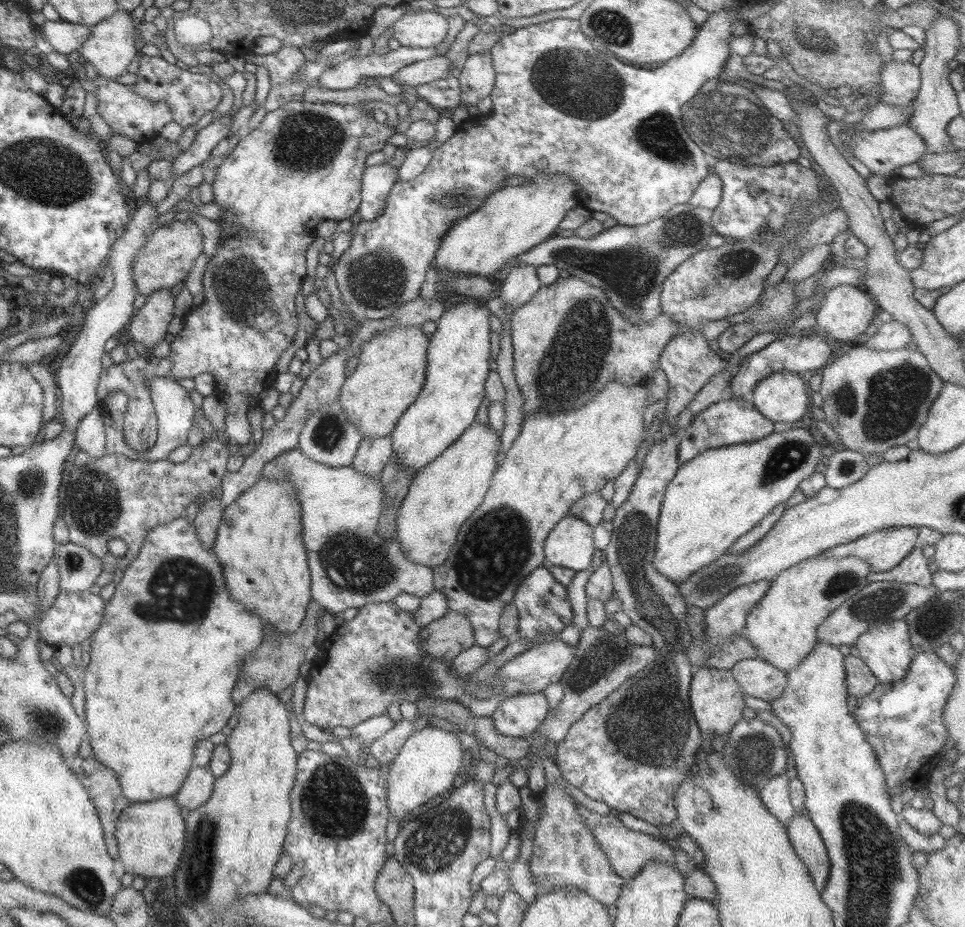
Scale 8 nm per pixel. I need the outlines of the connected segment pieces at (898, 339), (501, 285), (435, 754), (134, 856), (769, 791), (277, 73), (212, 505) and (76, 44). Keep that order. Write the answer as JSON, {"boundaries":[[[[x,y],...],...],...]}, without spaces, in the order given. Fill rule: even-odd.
{"boundaries":[[[[891,320],[882,323],[873,335],[867,335],[867,340],[863,342],[863,345],[873,351],[890,351],[903,348],[909,342],[909,329],[901,323]]],[[[529,264],[513,266],[513,269],[497,278],[498,297],[501,302],[515,307],[525,304],[540,287],[536,267]]],[[[419,724],[413,733],[409,733],[401,747],[399,747],[392,764],[389,764],[389,767],[386,769],[388,773],[385,774],[387,811],[389,811],[389,814],[397,821],[397,824],[402,822],[401,818],[403,818],[405,814],[409,814],[409,812],[415,810],[417,806],[425,804],[429,798],[449,792],[453,788],[453,778],[455,778],[455,774],[458,774],[460,771],[461,760],[462,748],[461,745],[459,745],[457,733],[438,727],[426,726],[425,724]]],[[[172,797],[158,798],[141,804],[129,804],[125,810],[119,812],[119,820],[115,824],[115,846],[117,860],[121,862],[122,872],[129,872],[133,876],[161,878],[172,876],[177,870],[185,827],[183,817],[179,813],[179,805]]],[[[785,773],[779,776],[773,776],[758,792],[759,800],[763,803],[763,807],[765,807],[783,827],[787,826],[789,818],[795,815],[787,792],[788,780],[789,778],[787,778]]],[[[281,46],[277,52],[273,54],[245,55],[245,62],[255,66],[262,66],[269,73],[269,81],[271,88],[279,86],[282,83],[291,81],[293,73],[303,63],[304,56],[298,48]]],[[[218,495],[207,499],[198,508],[195,518],[193,518],[194,530],[204,548],[210,550],[213,547],[216,529],[222,514],[222,505]]],[[[47,20],[43,22],[40,29],[43,31],[44,41],[51,45],[52,52],[65,56],[78,51],[90,34],[89,27],[63,21],[49,22]]]]}

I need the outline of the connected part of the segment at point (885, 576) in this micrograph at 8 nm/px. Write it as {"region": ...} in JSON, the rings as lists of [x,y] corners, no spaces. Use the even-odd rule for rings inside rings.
{"region":[[[916,546],[891,570],[885,572],[870,571],[867,574],[869,582],[905,582],[905,584],[917,584],[917,586],[929,586],[931,584],[931,572],[927,568],[928,562],[921,553],[921,546]]]}

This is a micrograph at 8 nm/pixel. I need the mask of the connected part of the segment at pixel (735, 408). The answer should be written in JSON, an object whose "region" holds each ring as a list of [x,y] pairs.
{"region":[[[720,398],[701,412],[693,414],[689,425],[681,430],[676,452],[678,465],[689,461],[705,449],[748,443],[771,433],[773,433],[773,423],[765,418],[765,415],[761,415],[750,402],[740,398],[727,400]]]}

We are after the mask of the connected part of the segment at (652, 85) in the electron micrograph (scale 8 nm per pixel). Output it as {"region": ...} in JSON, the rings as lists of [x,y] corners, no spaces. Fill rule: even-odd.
{"region":[[[719,10],[708,14],[707,20],[696,28],[693,41],[687,46],[678,57],[670,58],[662,63],[655,70],[639,70],[621,64],[613,56],[607,54],[593,54],[589,50],[589,38],[585,38],[578,28],[578,20],[568,20],[567,18],[555,18],[548,22],[539,22],[533,26],[525,26],[511,31],[509,34],[502,36],[500,41],[495,42],[494,46],[488,51],[491,69],[494,73],[494,82],[491,92],[488,94],[491,100],[491,110],[488,115],[479,115],[478,117],[470,116],[465,121],[456,125],[456,131],[451,138],[443,142],[441,146],[432,151],[431,160],[427,166],[415,178],[411,180],[395,181],[395,184],[389,189],[385,206],[377,218],[365,222],[359,222],[351,225],[351,240],[347,249],[342,252],[340,258],[335,262],[333,267],[333,276],[337,283],[337,289],[341,294],[342,303],[349,310],[351,315],[358,320],[381,320],[388,317],[398,306],[415,299],[419,296],[419,287],[423,283],[425,273],[433,265],[435,260],[435,251],[439,247],[443,235],[449,231],[449,227],[455,224],[455,221],[465,217],[467,214],[479,209],[483,199],[501,187],[505,187],[503,179],[508,176],[533,177],[533,175],[563,175],[575,183],[575,199],[577,205],[589,211],[603,212],[612,219],[616,224],[621,226],[637,226],[641,223],[649,222],[656,218],[661,218],[665,211],[672,206],[683,204],[691,197],[693,189],[699,185],[699,182],[710,174],[708,159],[705,154],[689,139],[686,134],[682,120],[681,110],[683,104],[687,102],[702,84],[716,78],[722,72],[727,58],[730,56],[728,41],[732,38],[733,23],[741,22],[734,16],[734,12]]]}

